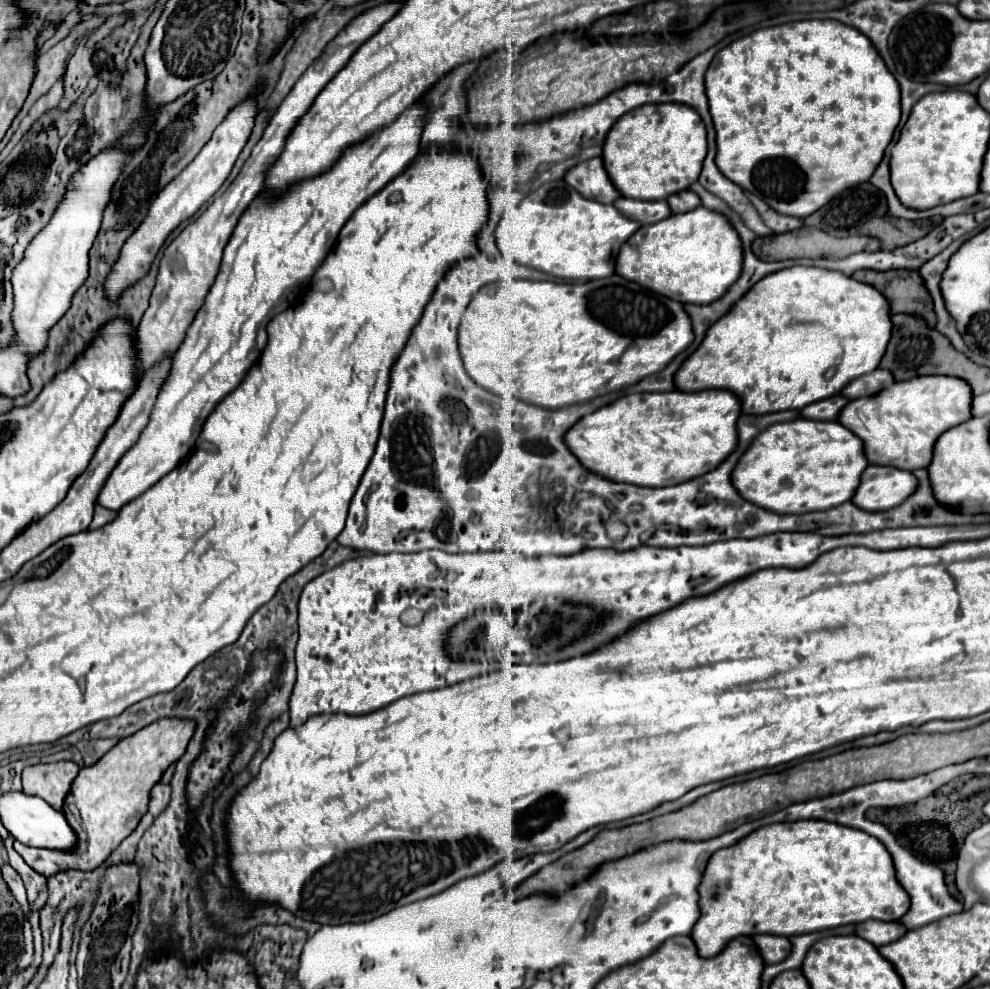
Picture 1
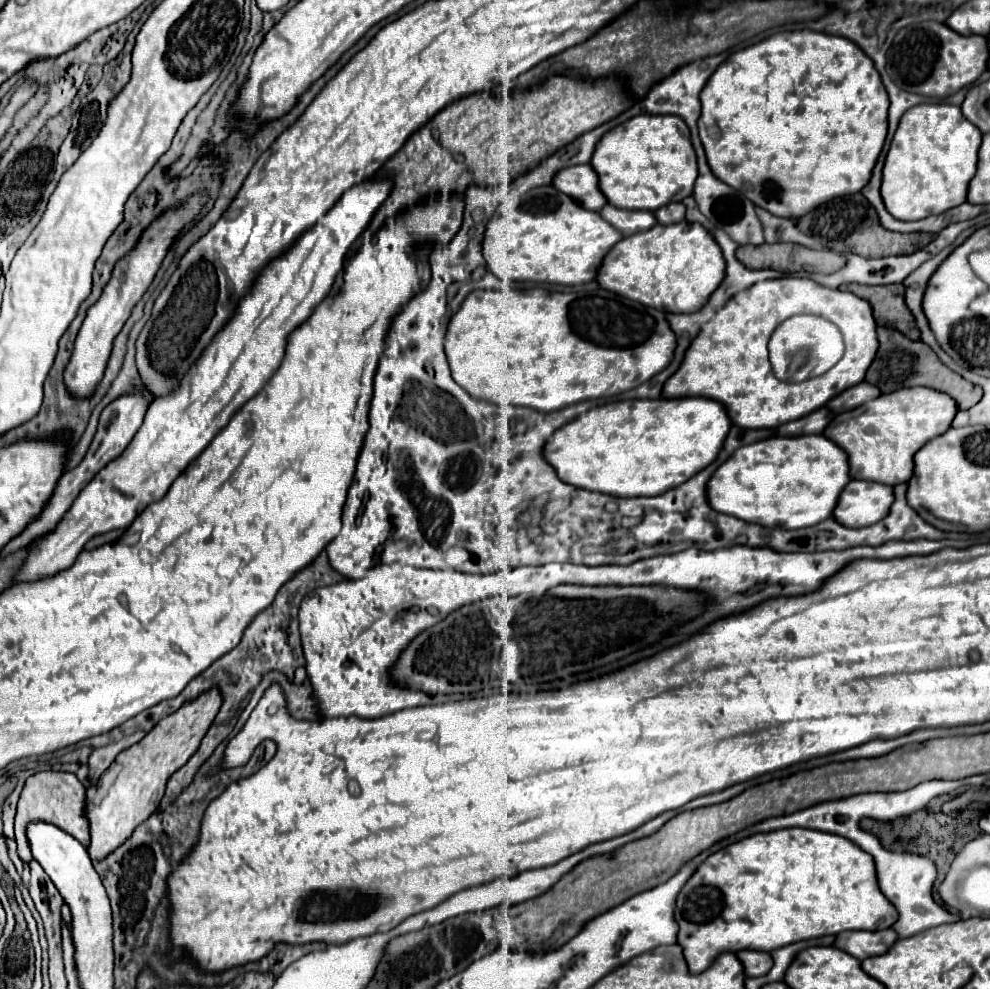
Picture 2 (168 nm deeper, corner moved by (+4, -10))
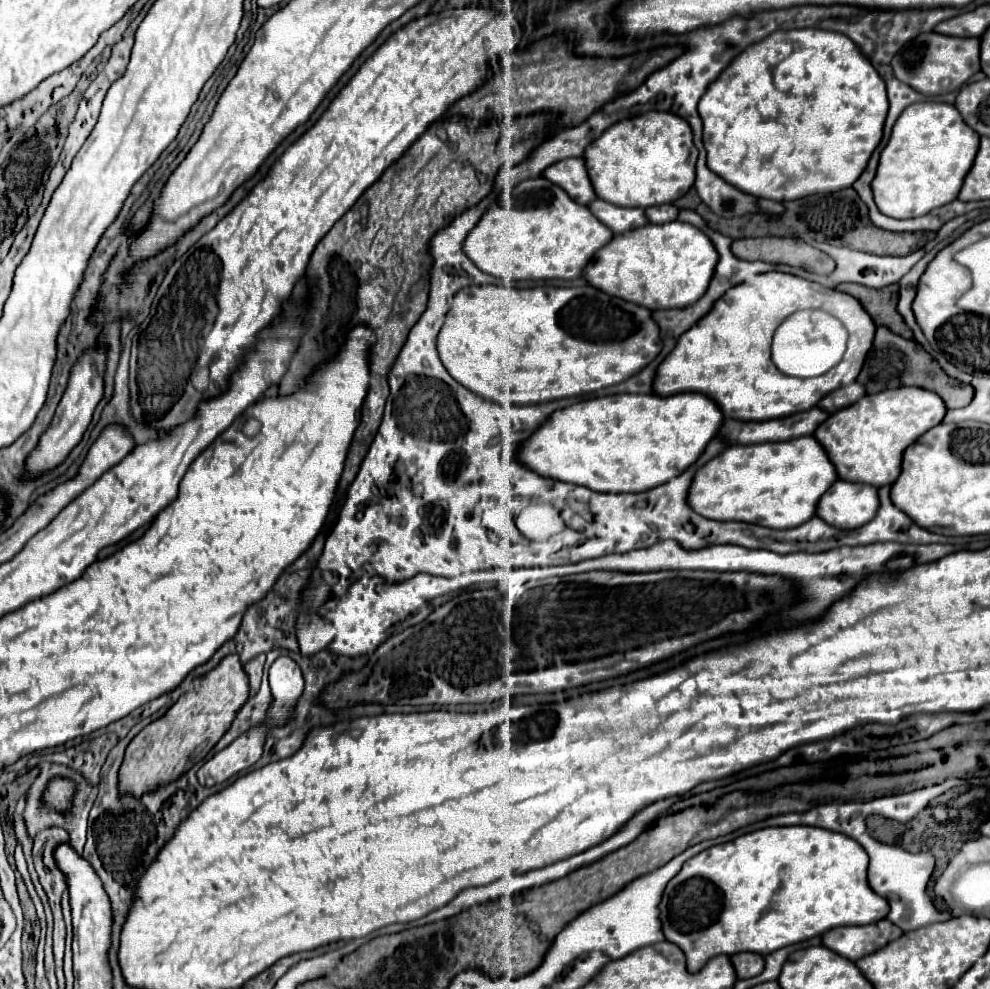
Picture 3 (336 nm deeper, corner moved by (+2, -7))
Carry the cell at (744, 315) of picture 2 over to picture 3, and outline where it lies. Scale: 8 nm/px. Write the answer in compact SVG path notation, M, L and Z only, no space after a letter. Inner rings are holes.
M783 272L757 274L737 288L729 288L721 300L689 328L669 356L659 364L653 392L671 396L679 392L701 392L709 396L725 418L759 422L791 416L813 408L829 392L855 382L865 354L871 348L875 326L861 304L837 290L813 286L809 280ZM819 308L833 314L849 332L849 344L843 360L817 378L793 378L779 372L771 360L771 336L775 328L793 312Z

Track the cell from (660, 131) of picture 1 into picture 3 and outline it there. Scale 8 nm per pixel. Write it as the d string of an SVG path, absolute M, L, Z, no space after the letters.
M647 112L635 118L625 118L609 126L593 144L589 144L583 158L597 198L617 206L647 208L647 206L673 202L685 196L695 182L697 148L693 146L693 132L681 116L671 112Z

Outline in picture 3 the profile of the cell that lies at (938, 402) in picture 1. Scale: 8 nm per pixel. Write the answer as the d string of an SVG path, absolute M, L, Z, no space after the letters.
M901 386L883 390L879 394L867 394L857 404L841 408L839 412L831 414L813 436L825 448L841 480L873 484L879 488L897 480L903 450L929 428L937 426L945 412L947 408L943 400L933 392Z

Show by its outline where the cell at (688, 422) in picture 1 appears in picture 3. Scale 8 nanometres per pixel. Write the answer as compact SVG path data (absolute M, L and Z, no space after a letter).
M683 392L669 398L657 394L615 394L603 398L589 398L555 410L537 432L527 438L517 452L517 462L537 472L539 476L585 486L595 492L645 492L669 482L691 466L709 440L717 436L723 414L705 394Z

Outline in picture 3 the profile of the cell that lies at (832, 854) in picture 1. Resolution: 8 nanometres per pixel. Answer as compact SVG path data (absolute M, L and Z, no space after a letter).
M815 826L763 828L743 834L731 842L711 846L689 858L673 880L669 880L661 908L661 930L665 940L677 944L687 956L687 972L699 972L715 954L757 952L769 954L805 938L819 936L837 926L869 924L887 916L887 902L867 884L867 852L845 834Z

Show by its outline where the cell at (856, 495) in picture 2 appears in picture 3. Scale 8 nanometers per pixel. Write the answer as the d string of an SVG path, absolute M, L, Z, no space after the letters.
M837 480L819 500L817 516L829 520L835 528L861 528L877 514L877 488L871 484L853 484Z

